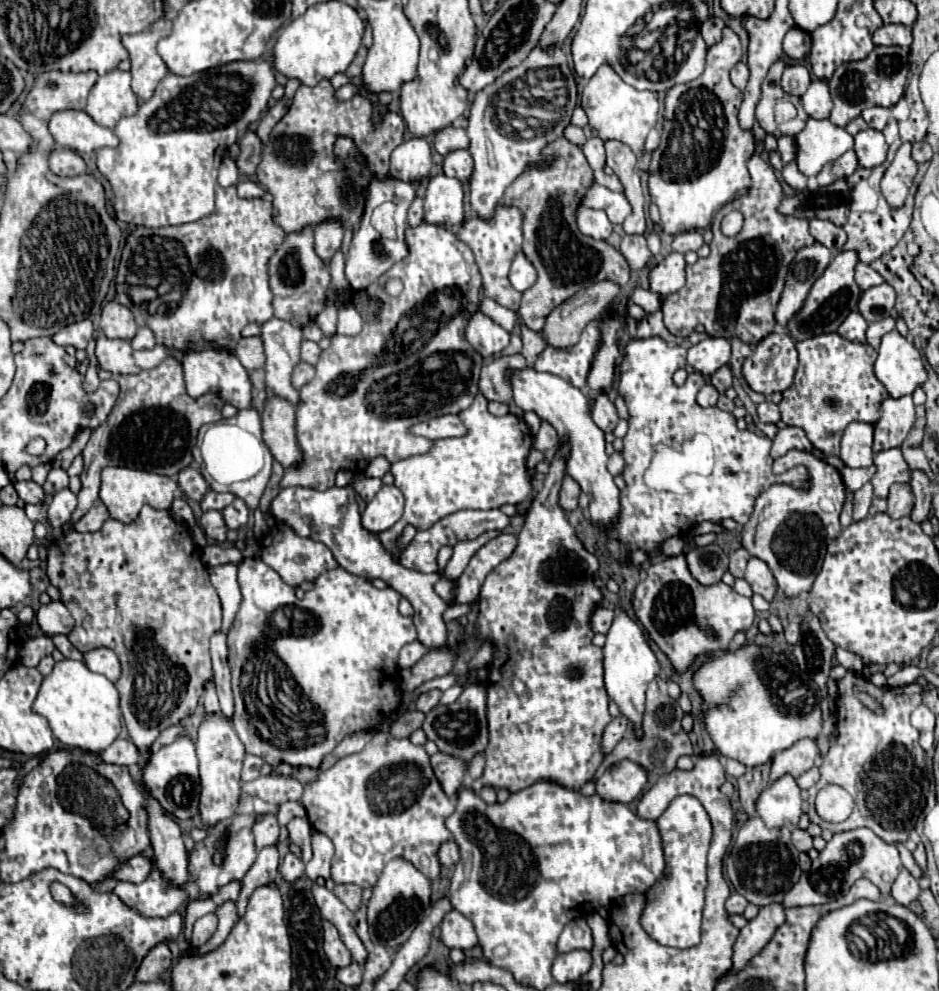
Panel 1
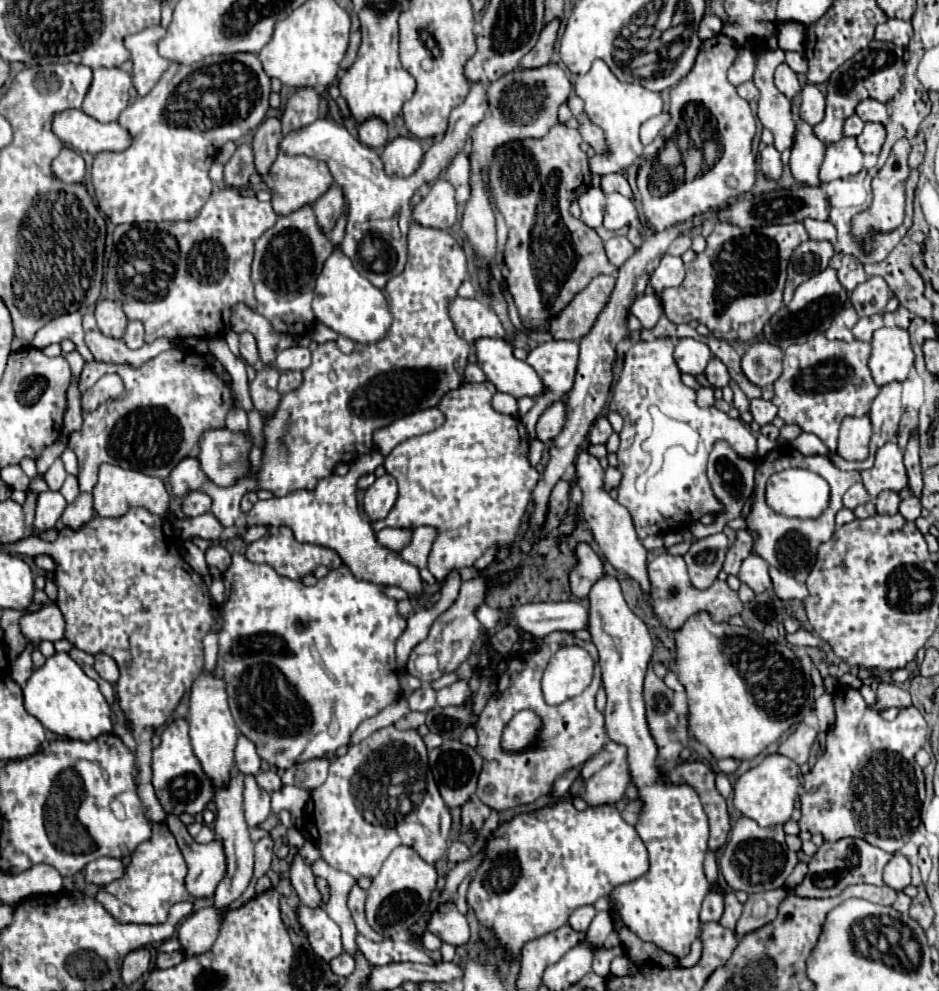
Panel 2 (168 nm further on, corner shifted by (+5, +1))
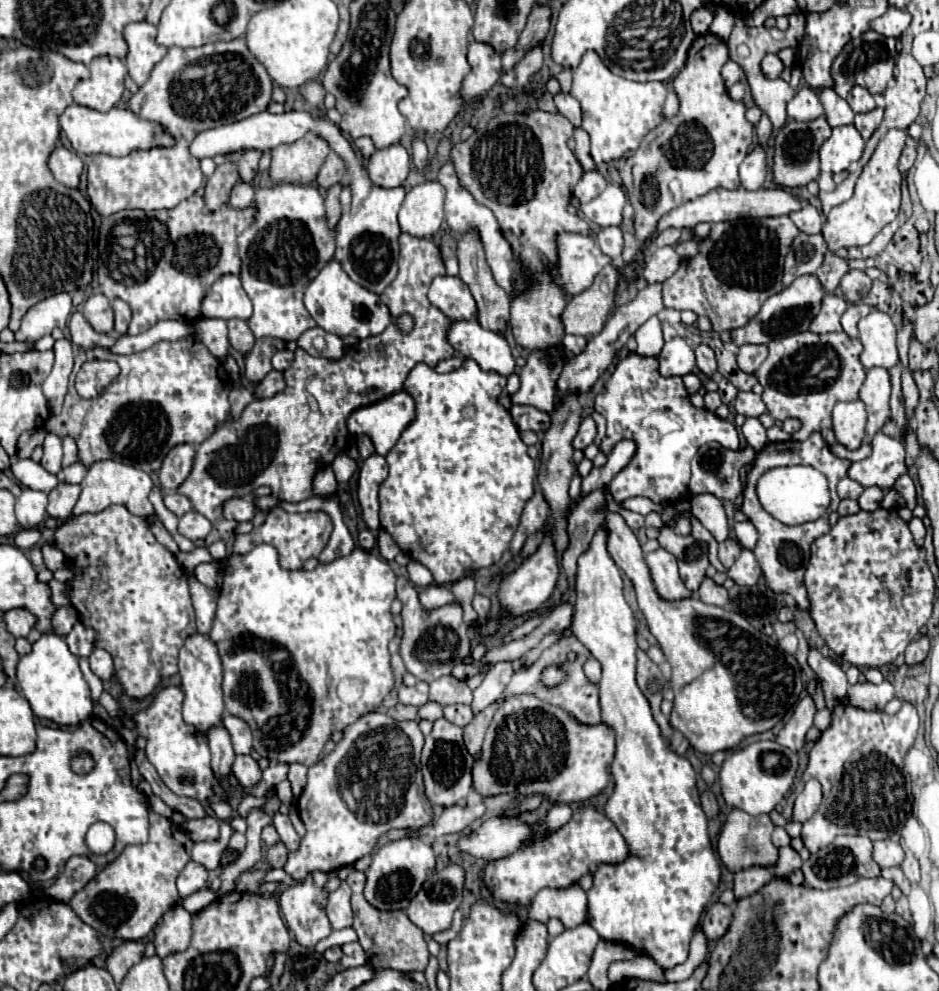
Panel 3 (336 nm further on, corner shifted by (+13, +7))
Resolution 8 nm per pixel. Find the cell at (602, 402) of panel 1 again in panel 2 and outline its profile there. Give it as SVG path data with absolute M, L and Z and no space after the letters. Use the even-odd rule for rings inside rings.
M601 416L601 418L597 418L595 424L591 426L589 442L591 442L591 444L605 444L607 438L611 436L611 432L613 432L613 428L611 428L609 420L607 420L605 416Z

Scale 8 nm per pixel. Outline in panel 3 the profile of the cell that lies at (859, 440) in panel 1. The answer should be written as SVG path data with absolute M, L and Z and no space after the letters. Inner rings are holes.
M861 400L841 402L833 408L833 432L837 442L855 450L861 446L867 422L867 408Z

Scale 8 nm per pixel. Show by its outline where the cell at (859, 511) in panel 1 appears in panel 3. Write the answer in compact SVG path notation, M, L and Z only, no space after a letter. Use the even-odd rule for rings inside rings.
M845 476L837 484L837 494L839 494L839 498L853 498L853 500L857 500L863 494L863 486L859 482L855 482L855 480Z

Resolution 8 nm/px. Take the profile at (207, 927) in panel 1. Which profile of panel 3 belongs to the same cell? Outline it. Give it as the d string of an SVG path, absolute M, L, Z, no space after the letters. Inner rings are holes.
M175 904L153 930L153 946L159 958L165 958L175 952L183 952L191 942L191 914Z

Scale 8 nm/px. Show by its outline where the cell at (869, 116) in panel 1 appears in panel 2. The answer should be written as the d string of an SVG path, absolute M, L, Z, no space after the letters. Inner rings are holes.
M867 98L863 100L859 106L857 106L857 116L863 120L863 122L879 122L879 124L887 124L889 122L889 112L887 112L887 106L873 100L873 98Z

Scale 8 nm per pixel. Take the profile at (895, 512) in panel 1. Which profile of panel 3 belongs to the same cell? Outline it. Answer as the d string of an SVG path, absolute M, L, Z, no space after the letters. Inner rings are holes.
M871 486L871 488L865 488L865 492L859 496L859 506L861 510L873 512L879 508L881 500L883 500L883 490L877 486Z

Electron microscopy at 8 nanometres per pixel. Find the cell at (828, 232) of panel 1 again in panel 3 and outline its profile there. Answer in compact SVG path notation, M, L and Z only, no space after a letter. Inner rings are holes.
M803 204L801 210L791 212L789 218L795 222L795 226L805 232L805 234L819 234L821 226L823 226L823 218L819 214L819 210L811 204Z

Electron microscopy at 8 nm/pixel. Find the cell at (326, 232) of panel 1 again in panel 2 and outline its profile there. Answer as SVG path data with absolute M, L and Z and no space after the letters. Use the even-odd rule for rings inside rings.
M339 186L329 188L315 204L313 204L313 212L317 216L317 224L321 226L321 230L325 234L329 234L337 222L337 218L343 214L345 210L345 198Z

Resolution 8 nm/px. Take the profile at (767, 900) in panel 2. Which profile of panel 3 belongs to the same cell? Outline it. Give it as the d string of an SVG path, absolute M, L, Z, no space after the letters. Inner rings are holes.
M745 868L735 874L735 898L747 898L755 894L765 882L773 878L771 868Z

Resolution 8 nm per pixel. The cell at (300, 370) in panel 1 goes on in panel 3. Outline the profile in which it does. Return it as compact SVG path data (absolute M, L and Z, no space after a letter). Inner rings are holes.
M271 370L253 390L255 398L273 398L277 392L281 392L285 388L285 380L283 380L283 372Z

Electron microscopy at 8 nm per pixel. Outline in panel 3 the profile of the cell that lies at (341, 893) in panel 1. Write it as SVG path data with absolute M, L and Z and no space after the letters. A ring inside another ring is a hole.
M351 870L347 880L345 880L351 890L351 906L353 906L353 930L359 936L359 944L367 952L369 964L371 966L381 966L381 968L395 968L403 972L423 972L427 968L427 942L423 938L423 932L407 918L405 910L401 912L381 912L373 908L365 896L363 896L363 886L365 886L365 874L359 870Z

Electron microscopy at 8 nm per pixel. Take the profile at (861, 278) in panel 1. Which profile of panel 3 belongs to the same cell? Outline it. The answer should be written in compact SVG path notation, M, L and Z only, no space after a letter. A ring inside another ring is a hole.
M827 252L825 254L825 260L821 264L821 268L817 270L817 280L821 280L821 286L825 288L825 292L833 292L837 290L839 282L841 282L841 276L849 272L849 266L843 258L835 256L833 252Z

